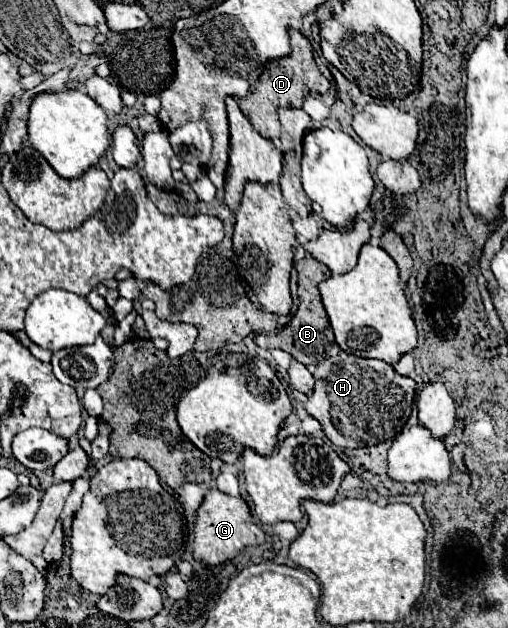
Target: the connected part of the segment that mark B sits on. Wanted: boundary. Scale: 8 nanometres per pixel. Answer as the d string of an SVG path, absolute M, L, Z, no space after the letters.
M305 257L301 259L297 265L295 265L297 273L299 273L299 289L297 289L297 295L299 295L299 309L297 313L293 315L293 319L275 335L255 335L253 341L263 347L263 349L283 349L287 351L293 359L297 359L299 363L303 365L317 365L321 363L323 359L327 359L327 351L335 345L335 339L333 339L333 331L329 327L329 319L327 319L327 313L323 309L323 303L321 303L321 295L319 295L319 289L317 285L329 277L329 269L319 263L317 259L313 257Z

